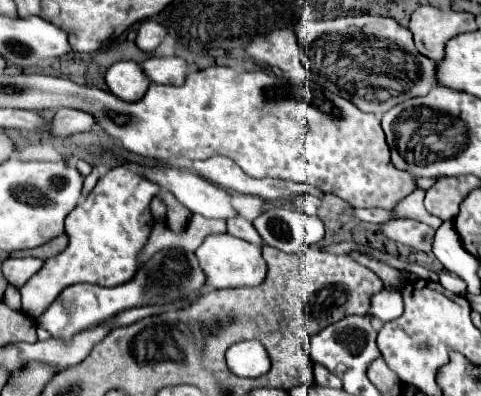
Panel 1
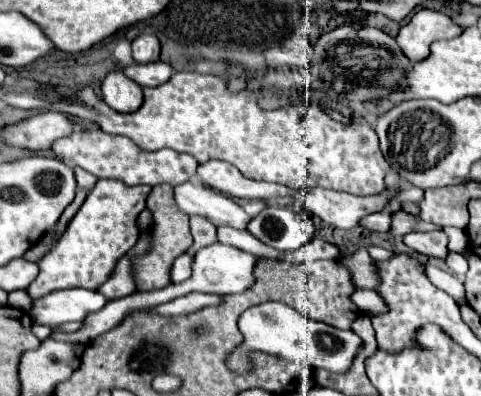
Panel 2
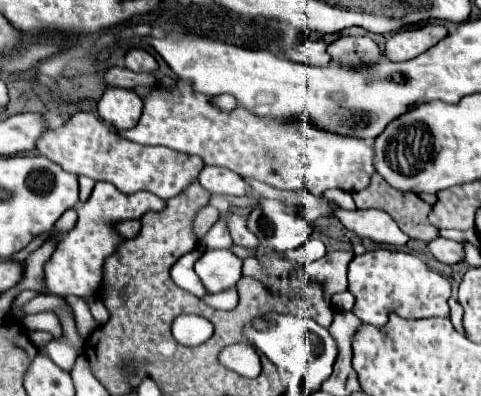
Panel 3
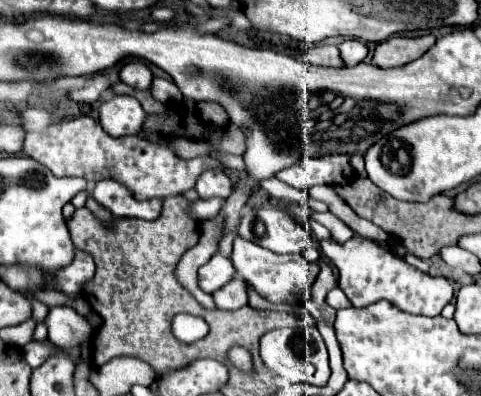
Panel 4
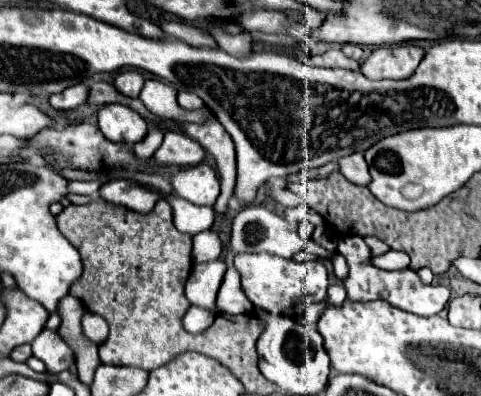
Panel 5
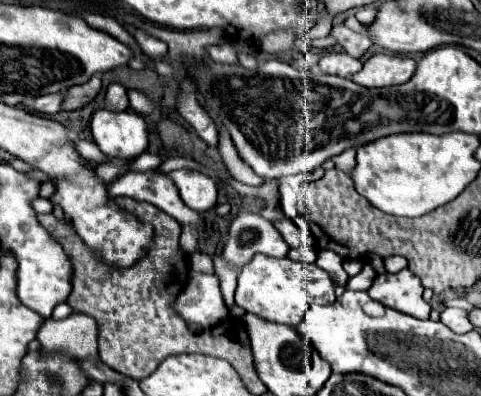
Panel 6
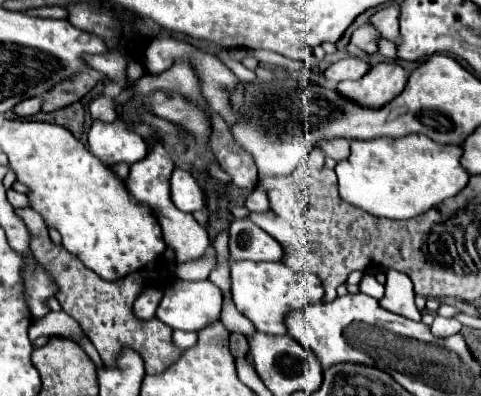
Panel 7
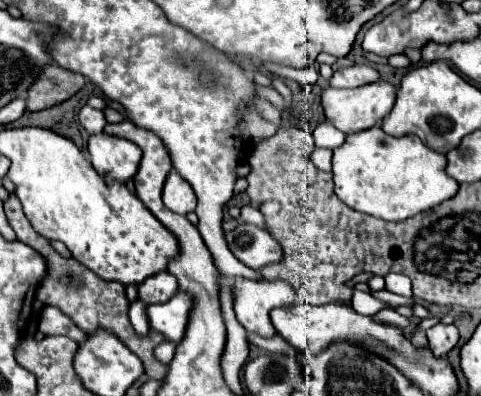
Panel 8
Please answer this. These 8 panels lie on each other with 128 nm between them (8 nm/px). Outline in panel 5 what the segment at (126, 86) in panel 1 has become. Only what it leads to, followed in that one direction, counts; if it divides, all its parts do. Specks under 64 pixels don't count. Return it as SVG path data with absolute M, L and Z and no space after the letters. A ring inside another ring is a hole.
M108 104L98 112L98 128L106 140L114 144L136 144L148 128L140 114L122 104Z

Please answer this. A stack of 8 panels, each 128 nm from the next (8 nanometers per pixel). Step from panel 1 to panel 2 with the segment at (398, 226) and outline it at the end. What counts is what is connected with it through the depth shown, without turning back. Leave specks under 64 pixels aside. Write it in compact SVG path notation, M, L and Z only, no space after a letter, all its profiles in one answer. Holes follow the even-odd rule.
M410 232L404 236L404 244L432 258L448 256L448 236L444 232Z

